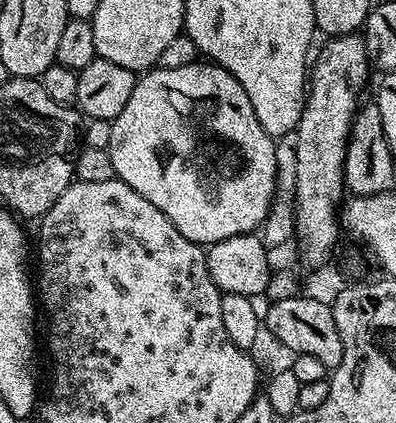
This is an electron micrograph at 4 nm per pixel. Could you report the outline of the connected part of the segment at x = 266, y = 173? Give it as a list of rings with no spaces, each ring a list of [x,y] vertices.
[[[196,63],[172,69],[155,67],[144,72],[136,80],[133,95],[129,95],[129,103],[125,103],[121,115],[115,117],[111,126],[113,127],[113,139],[109,152],[113,159],[115,177],[124,181],[129,187],[133,187],[133,191],[137,191],[137,195],[149,199],[149,203],[153,203],[153,207],[157,207],[157,211],[161,211],[161,215],[165,215],[169,219],[169,223],[173,223],[173,227],[177,227],[177,231],[181,235],[185,235],[185,239],[206,247],[229,239],[233,235],[255,233],[262,226],[270,211],[271,200],[274,198],[275,141],[264,131],[261,123],[257,123],[257,115],[253,111],[253,103],[249,103],[249,95],[245,95],[245,87],[241,87],[241,83],[237,83],[237,79],[233,79],[233,75],[229,75],[229,71],[225,71],[220,65]]]

